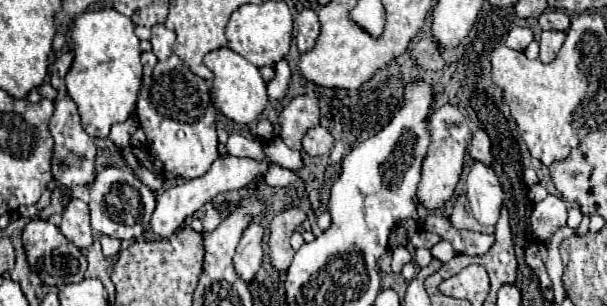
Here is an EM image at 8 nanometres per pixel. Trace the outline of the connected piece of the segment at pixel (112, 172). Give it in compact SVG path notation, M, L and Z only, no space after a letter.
M126 167L102 169L90 185L90 223L96 233L106 233L116 239L140 239L150 227L154 213L154 193Z

